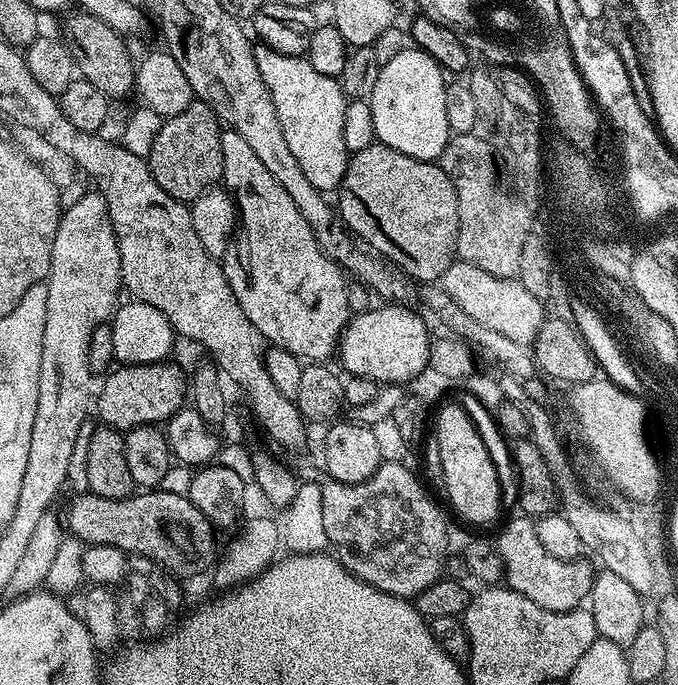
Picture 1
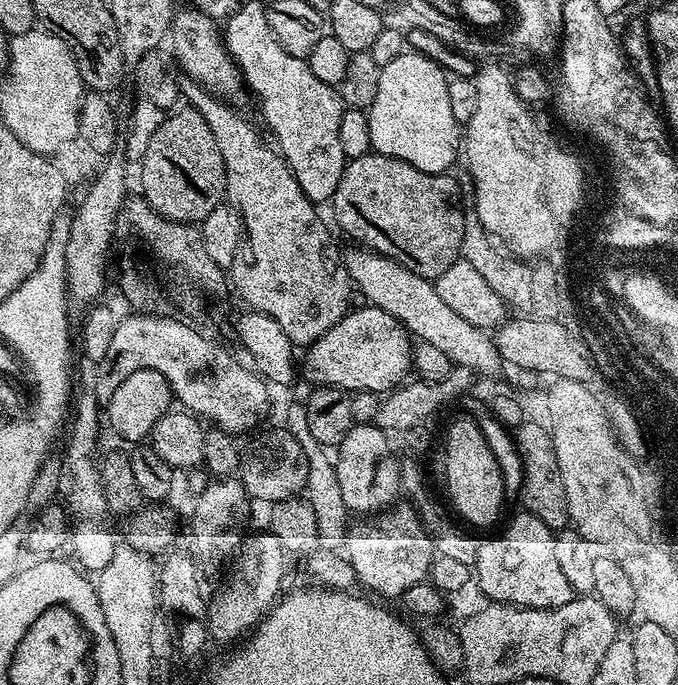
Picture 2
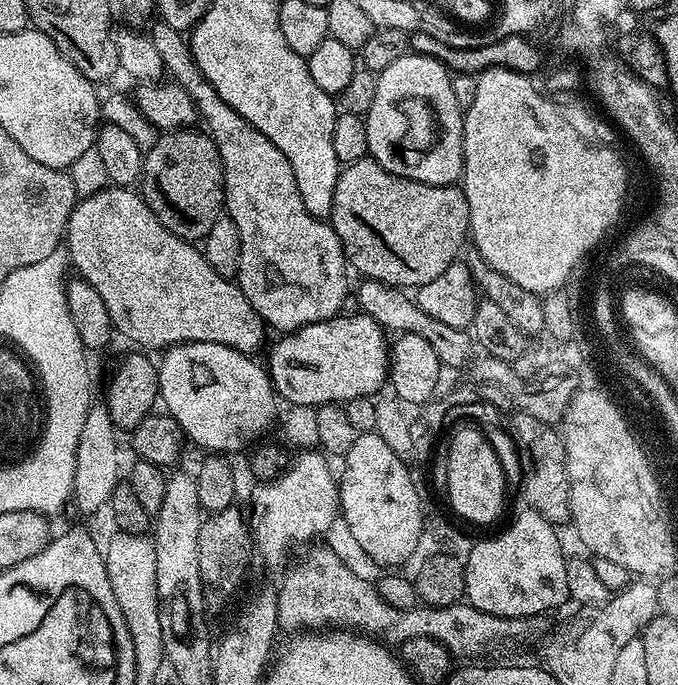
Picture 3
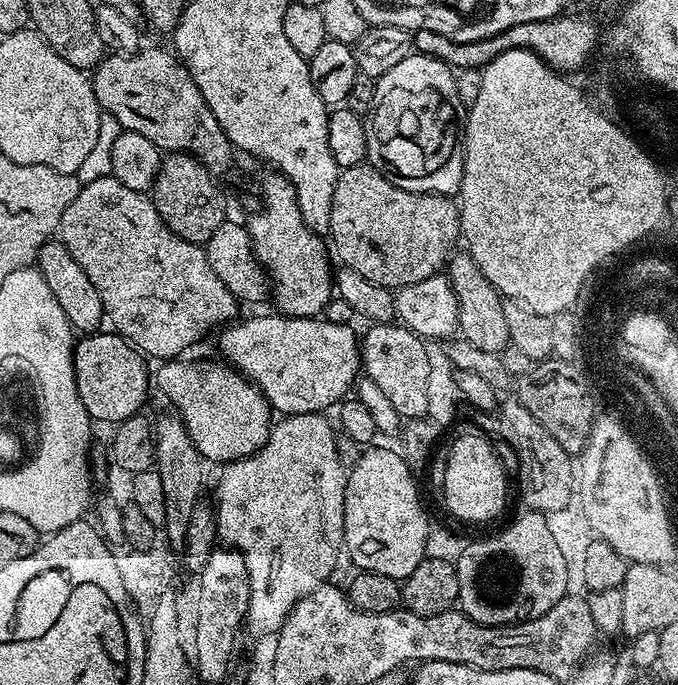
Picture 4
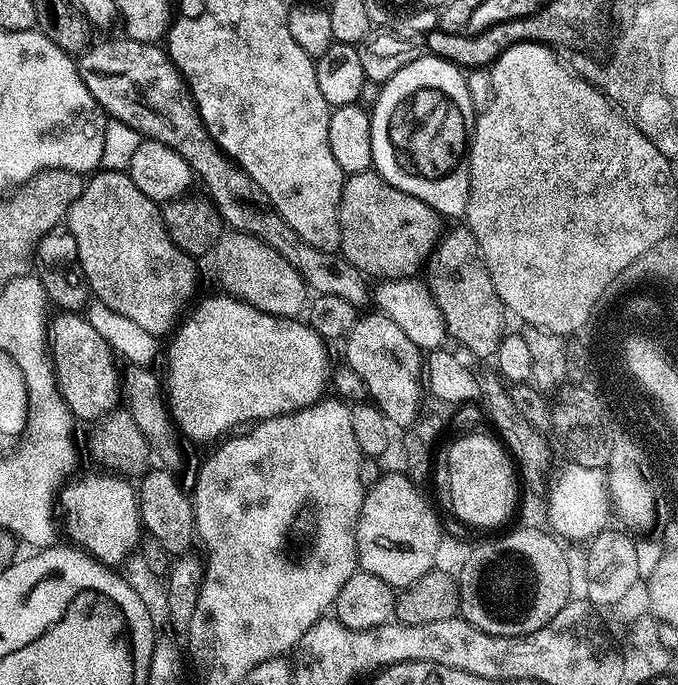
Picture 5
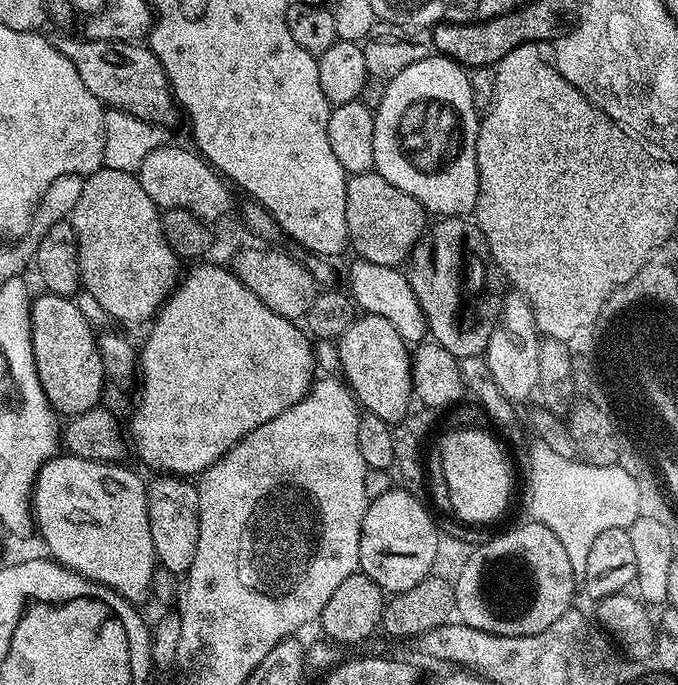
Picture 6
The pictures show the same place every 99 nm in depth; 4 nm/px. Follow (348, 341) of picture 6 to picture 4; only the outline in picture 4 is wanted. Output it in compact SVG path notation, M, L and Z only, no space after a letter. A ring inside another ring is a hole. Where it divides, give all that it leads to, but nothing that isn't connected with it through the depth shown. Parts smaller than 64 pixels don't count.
M399 322L373 323L368 329L369 332L365 336L363 333L360 340L363 375L386 393L394 410L398 410L405 421L426 417L430 411L426 392L430 375L427 343Z

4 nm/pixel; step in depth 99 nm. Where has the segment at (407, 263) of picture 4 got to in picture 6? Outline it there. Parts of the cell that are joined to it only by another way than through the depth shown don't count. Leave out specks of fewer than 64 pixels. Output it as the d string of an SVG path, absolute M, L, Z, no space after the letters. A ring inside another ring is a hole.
M378 171L363 172L357 176L349 175L348 185L346 186L346 226L348 227L348 242L351 251L356 251L355 255L361 260L369 260L378 266L390 266L391 268L400 268L412 255L412 249L420 243L420 237L426 231L426 223L424 224L424 216L426 217L426 209L419 204L414 198L410 198L410 194L406 194L402 190L398 190L398 186L394 186L390 182L386 182L386 178L382 178L382 174Z

